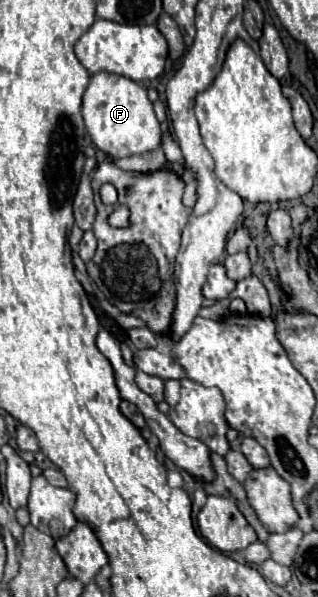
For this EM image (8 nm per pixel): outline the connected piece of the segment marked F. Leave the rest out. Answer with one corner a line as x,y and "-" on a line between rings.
92,75
82,99
82,117
94,145
112,157
136,157
156,151
162,129
154,115
146,89
122,75

